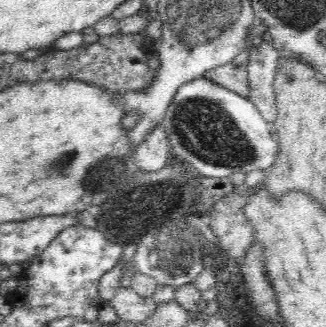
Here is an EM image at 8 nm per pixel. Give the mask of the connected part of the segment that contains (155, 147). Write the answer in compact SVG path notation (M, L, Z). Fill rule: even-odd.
M161 123L134 149L134 165L138 167L138 173L163 169L169 161L169 151L169 138Z

